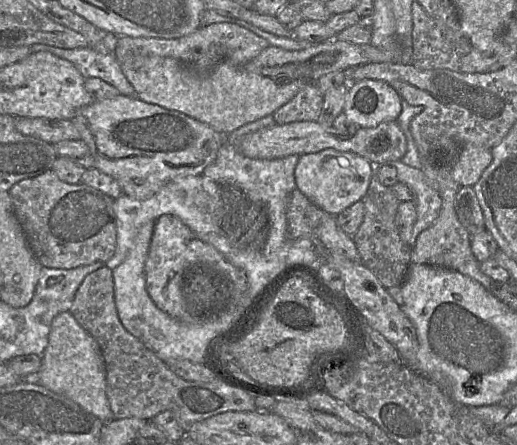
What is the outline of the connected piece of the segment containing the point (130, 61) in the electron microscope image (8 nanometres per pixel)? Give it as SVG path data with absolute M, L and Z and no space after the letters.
M332 39L300 51L269 46L243 65L221 63L205 77L197 77L174 58L156 55L129 56L121 63L121 70L140 100L178 111L229 135L247 123L273 115L301 89L317 84L323 75L337 71L347 75L351 68L366 63L360 45Z

